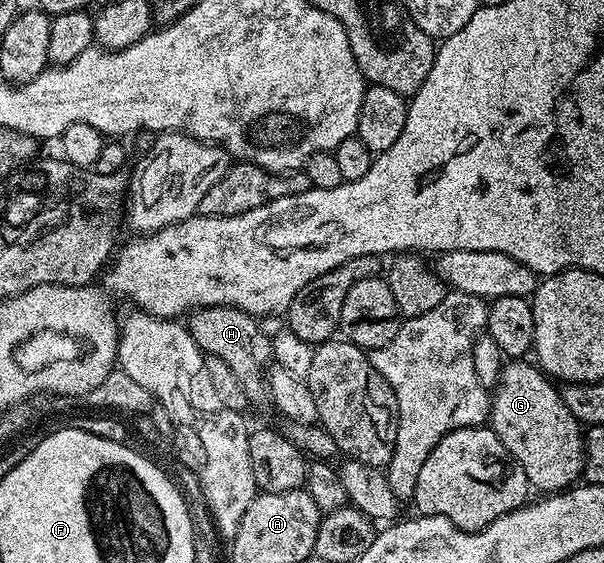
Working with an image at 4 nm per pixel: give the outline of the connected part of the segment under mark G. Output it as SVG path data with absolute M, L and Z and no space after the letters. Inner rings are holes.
M506 361L491 394L487 419L503 448L523 468L530 487L541 490L537 492L560 492L572 487L585 469L583 427L569 414L562 391L552 385L556 386L532 361Z

